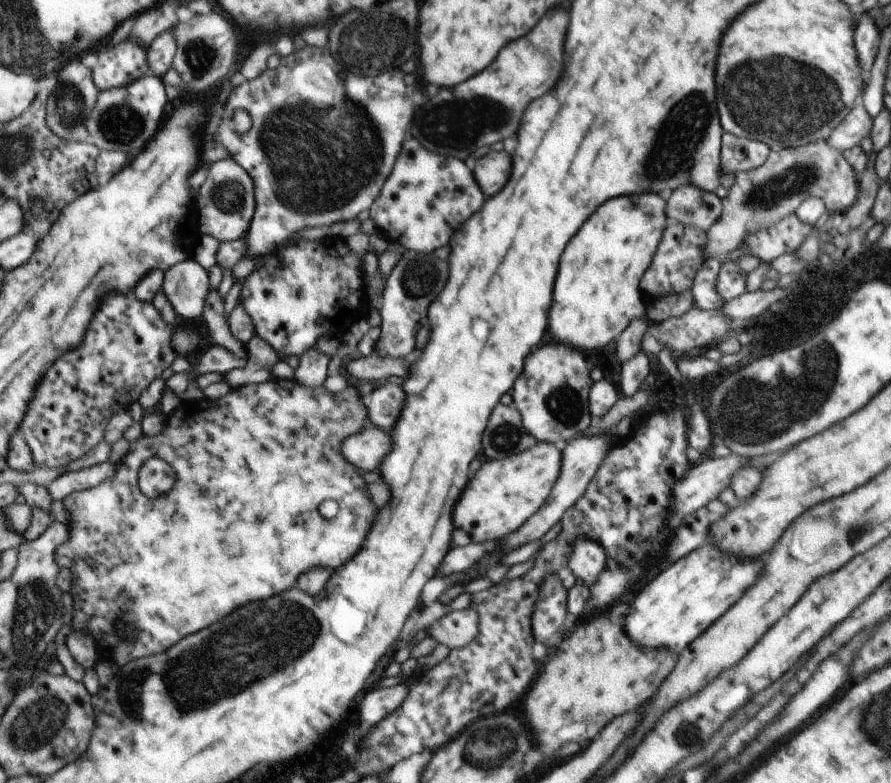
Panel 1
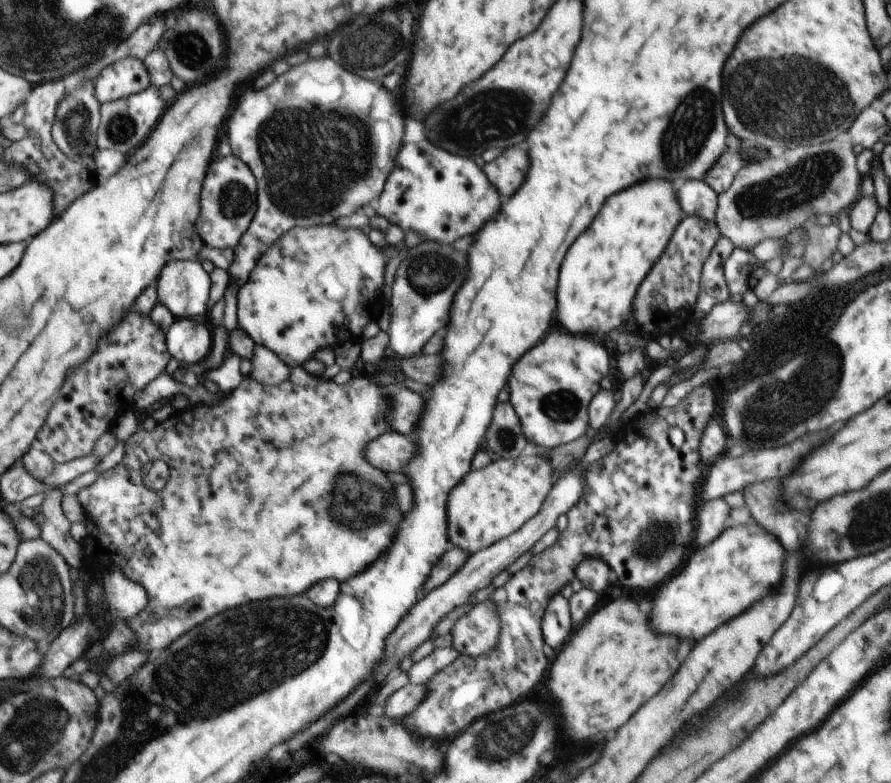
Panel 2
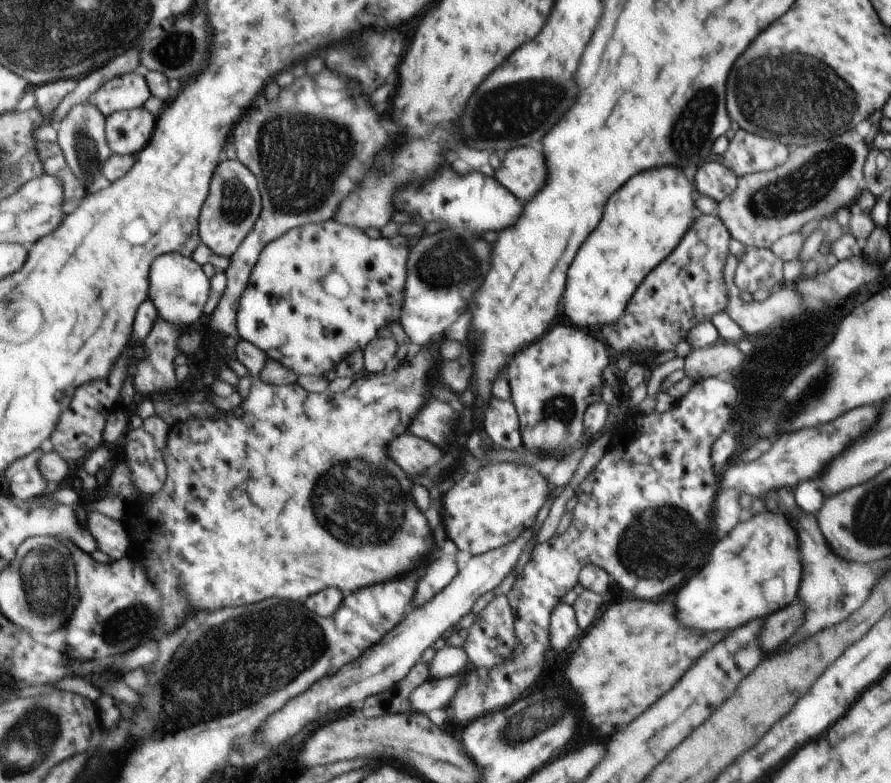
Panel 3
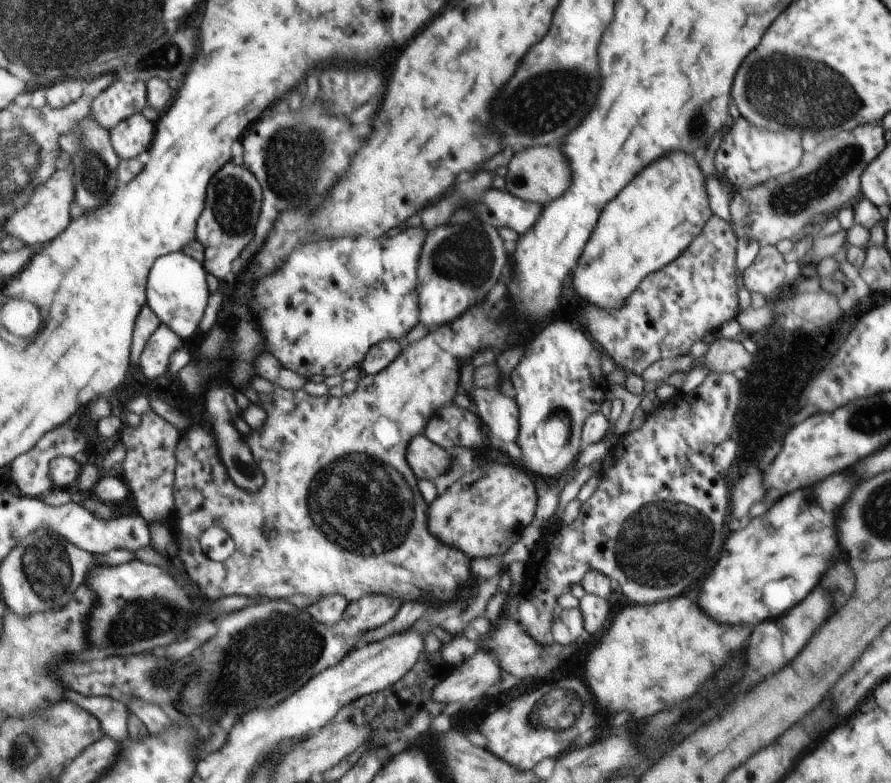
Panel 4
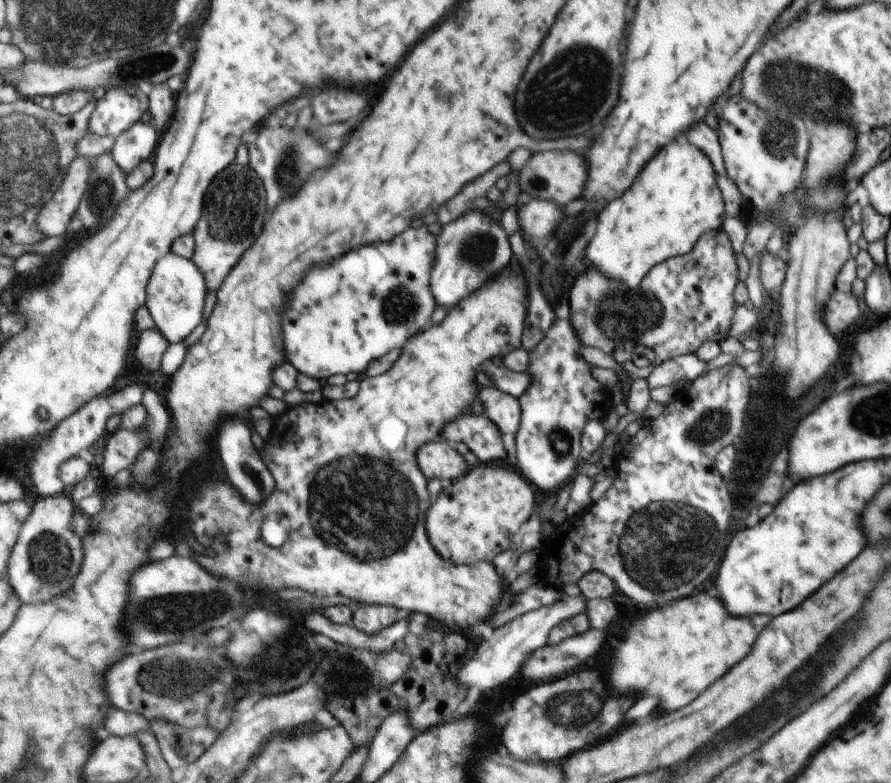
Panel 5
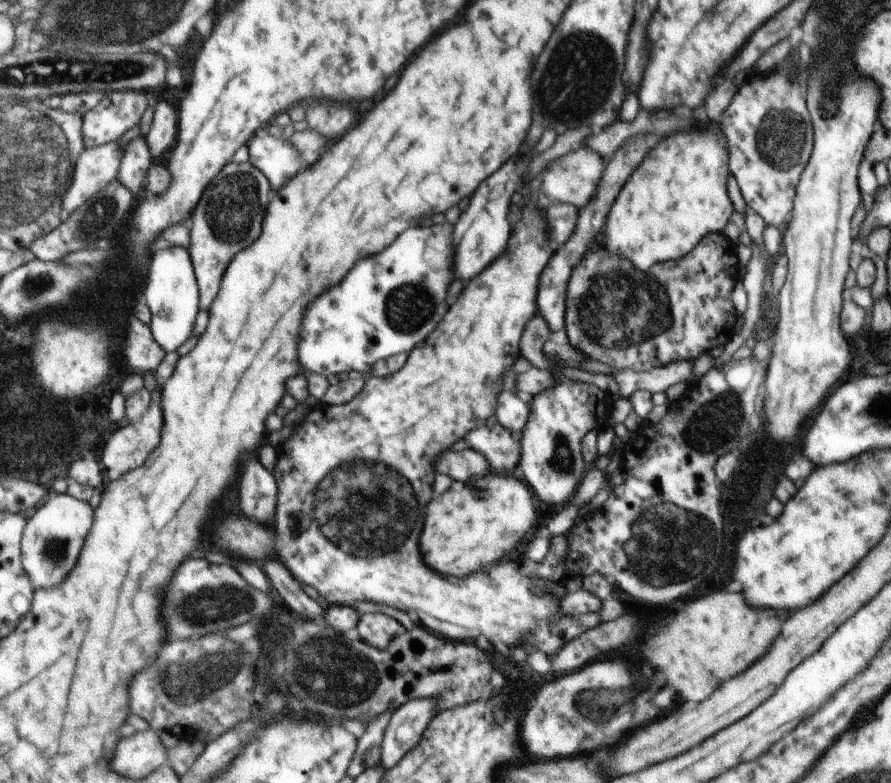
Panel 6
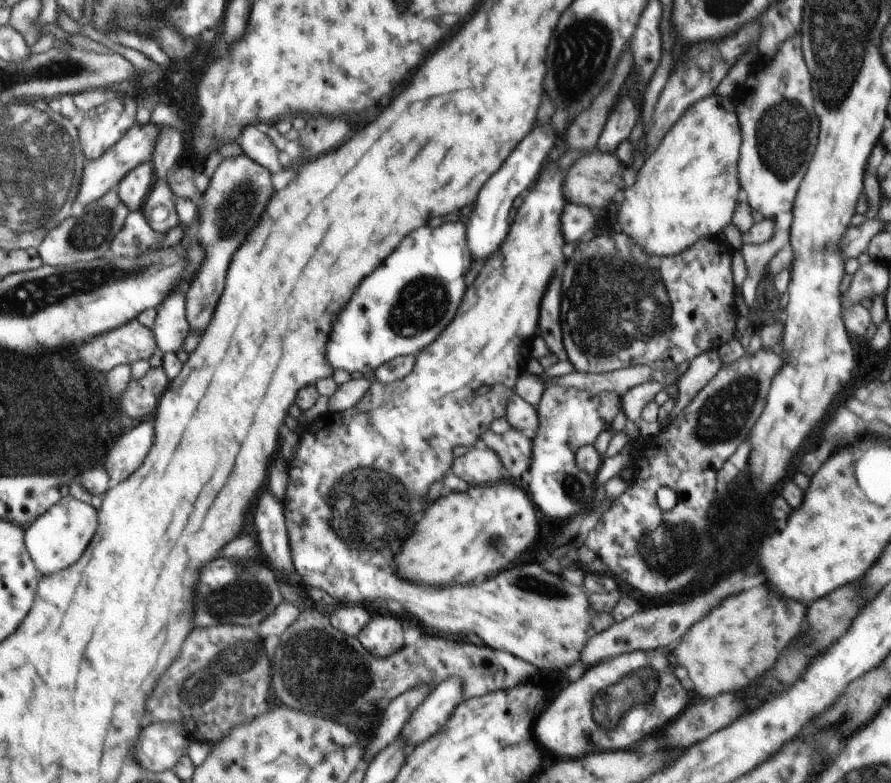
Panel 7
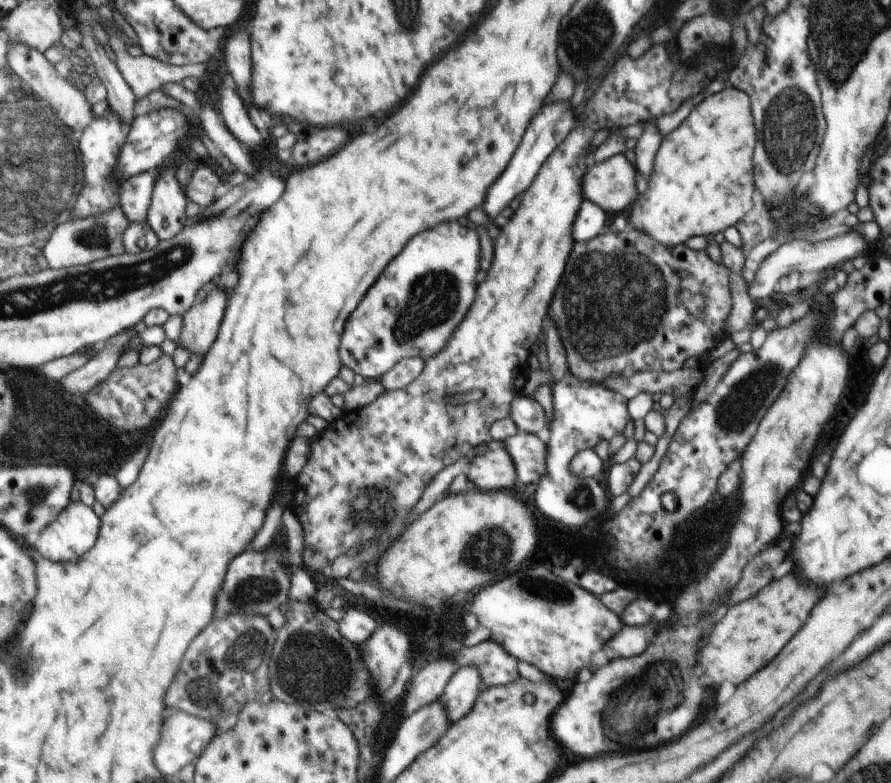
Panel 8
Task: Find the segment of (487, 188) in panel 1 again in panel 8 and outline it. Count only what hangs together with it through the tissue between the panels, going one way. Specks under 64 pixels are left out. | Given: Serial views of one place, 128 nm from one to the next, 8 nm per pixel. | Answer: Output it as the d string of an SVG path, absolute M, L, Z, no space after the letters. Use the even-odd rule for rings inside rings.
M623 153L611 156L603 162L591 164L587 180L583 180L583 196L589 202L599 204L603 212L617 216L619 210L630 208L635 198L635 170L625 160Z

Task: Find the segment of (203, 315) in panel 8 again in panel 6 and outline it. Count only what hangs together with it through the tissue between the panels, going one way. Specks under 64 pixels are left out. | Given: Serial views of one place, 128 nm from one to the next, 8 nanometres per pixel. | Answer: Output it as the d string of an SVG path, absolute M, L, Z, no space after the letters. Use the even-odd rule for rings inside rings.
M231 162L215 178L215 184L207 188L199 208L193 212L191 230L191 258L200 288L201 310L210 312L219 291L222 290L227 266L243 250L247 250L259 236L265 220L265 210L269 206L271 186L269 180L251 164ZM231 210L231 212L223 212ZM239 210L239 212L233 212Z

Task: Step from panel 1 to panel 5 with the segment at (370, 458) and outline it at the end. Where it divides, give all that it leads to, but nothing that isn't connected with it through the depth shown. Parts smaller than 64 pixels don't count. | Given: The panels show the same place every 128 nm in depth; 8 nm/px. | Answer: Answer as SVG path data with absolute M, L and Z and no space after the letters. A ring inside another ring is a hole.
M445 442L423 444L423 452L419 452L417 464L427 480L445 480L445 484L453 478L460 478L469 468L463 456Z

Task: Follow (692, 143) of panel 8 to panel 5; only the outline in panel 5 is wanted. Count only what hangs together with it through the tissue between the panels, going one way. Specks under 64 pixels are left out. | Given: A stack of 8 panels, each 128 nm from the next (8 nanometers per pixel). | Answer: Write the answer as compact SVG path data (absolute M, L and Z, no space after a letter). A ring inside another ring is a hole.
M683 136L667 144L667 148L639 172L639 180L597 214L595 232L585 248L589 268L603 272L609 280L621 280L627 288L637 288L652 266L687 254L706 231L721 228L725 220L713 176L707 156Z

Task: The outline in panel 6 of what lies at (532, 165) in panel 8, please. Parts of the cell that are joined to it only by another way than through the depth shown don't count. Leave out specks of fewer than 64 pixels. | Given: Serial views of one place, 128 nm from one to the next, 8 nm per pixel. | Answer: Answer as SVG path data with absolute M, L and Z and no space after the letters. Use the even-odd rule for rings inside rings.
M519 156L507 160L497 172L481 183L471 196L469 206L465 206L465 210L459 214L455 226L455 248L459 248L459 264L455 264L455 278L469 280L507 252L507 240L509 240L509 224L505 218L507 202L515 188L519 188L520 177L526 170L526 160Z

